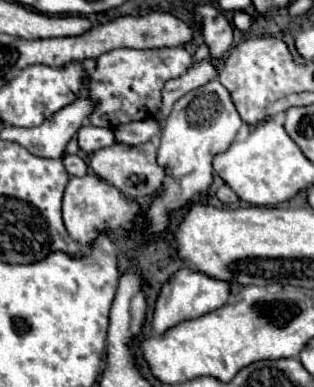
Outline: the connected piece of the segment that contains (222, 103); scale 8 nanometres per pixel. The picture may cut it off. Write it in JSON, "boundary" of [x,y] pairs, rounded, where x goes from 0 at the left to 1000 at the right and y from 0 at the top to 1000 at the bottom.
{"boundary":[[[694,204],[662,209],[554,266],[516,333],[516,370],[503,380],[503,421],[529,437],[522,488],[497,504],[497,514],[478,525],[478,540],[465,545],[478,607],[522,602],[535,581],[535,550],[586,535],[618,504],[656,494],[675,478],[675,411],[688,395],[707,395],[732,380],[764,328],[771,307],[732,256],[732,240]]]}

